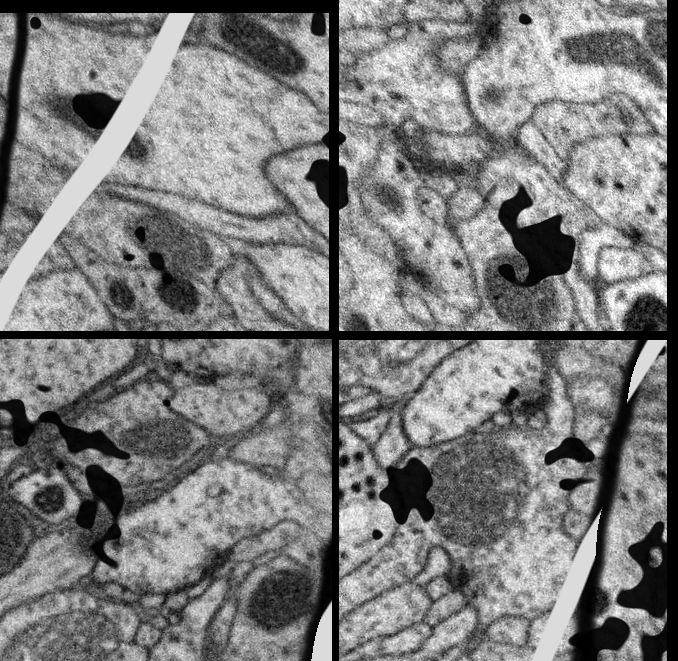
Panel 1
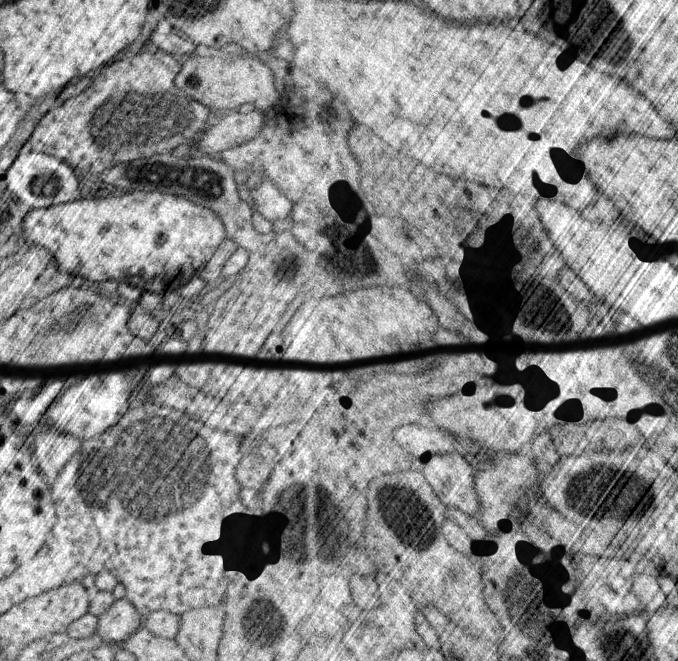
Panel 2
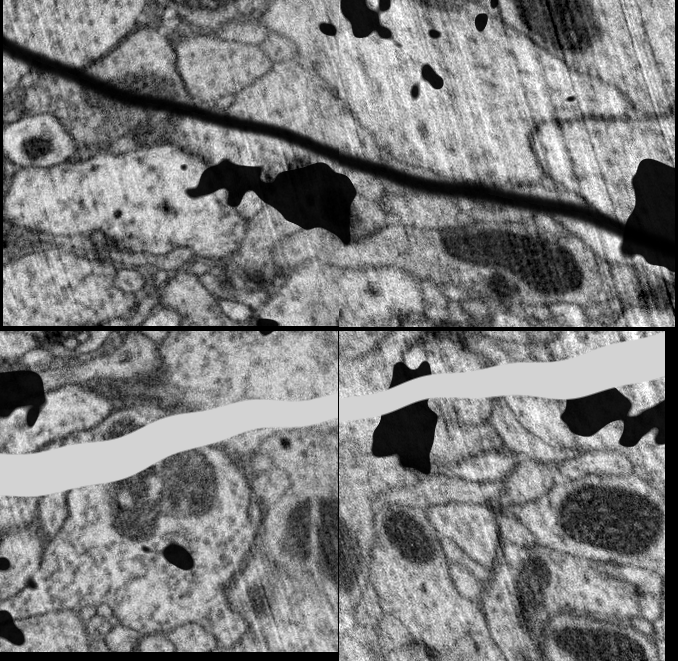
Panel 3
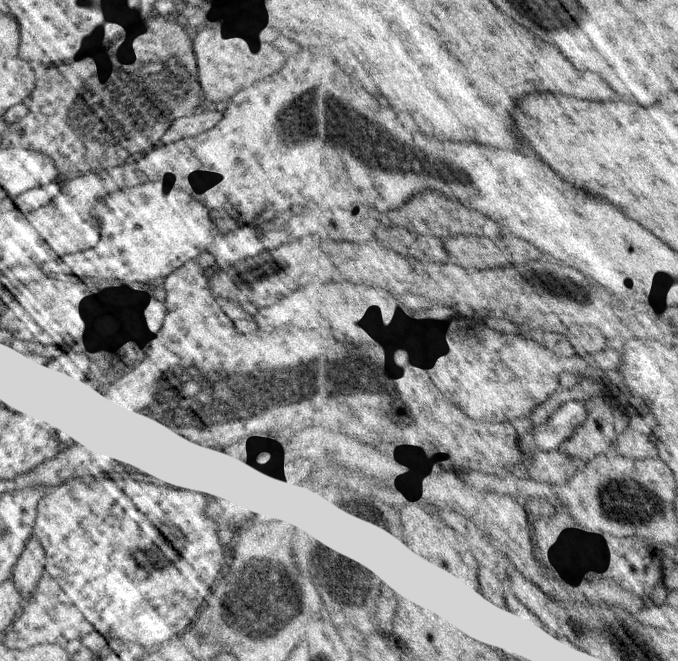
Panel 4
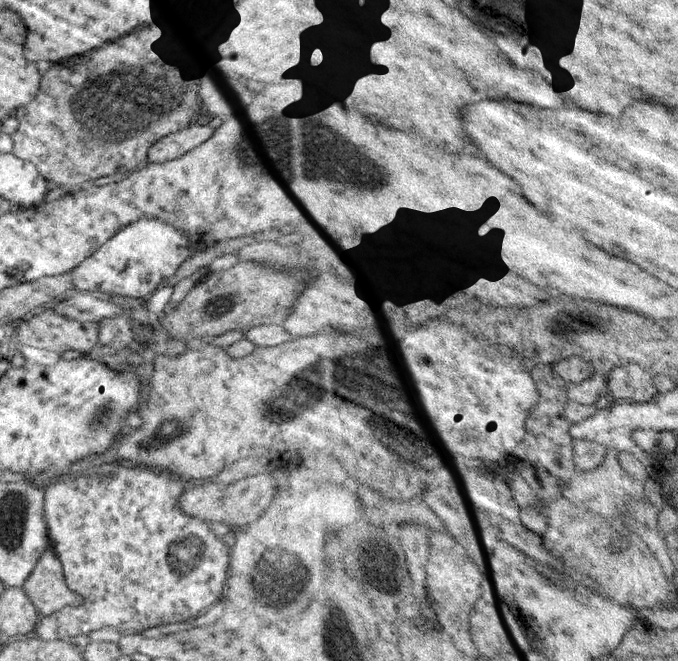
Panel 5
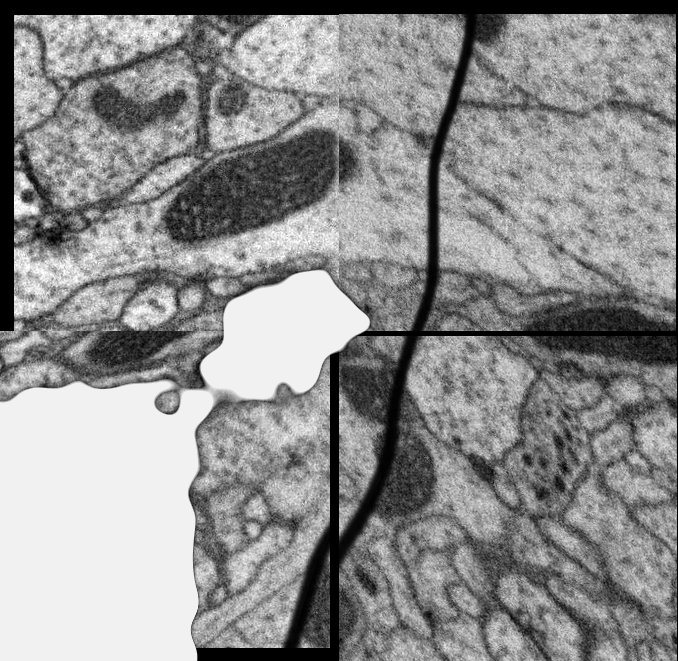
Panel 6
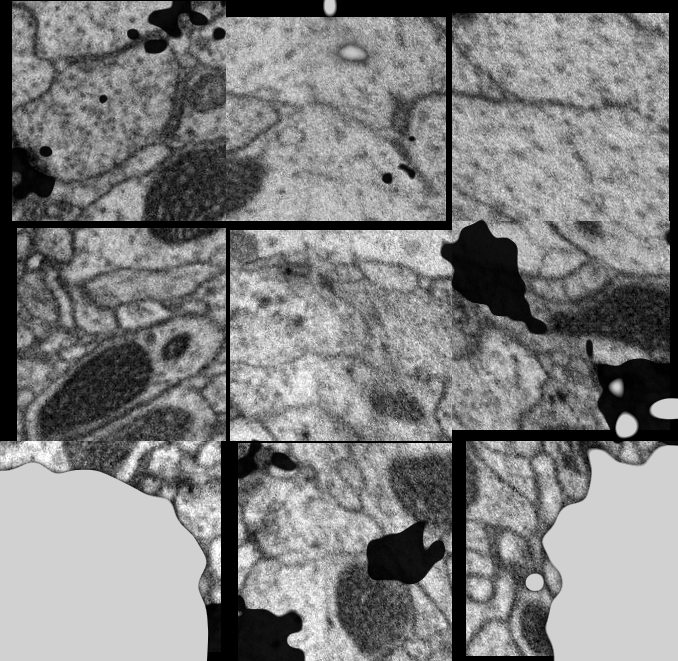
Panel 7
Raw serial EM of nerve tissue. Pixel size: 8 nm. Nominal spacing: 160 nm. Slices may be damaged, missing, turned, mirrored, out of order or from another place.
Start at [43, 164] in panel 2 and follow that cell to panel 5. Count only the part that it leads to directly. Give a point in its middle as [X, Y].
[16, 181]

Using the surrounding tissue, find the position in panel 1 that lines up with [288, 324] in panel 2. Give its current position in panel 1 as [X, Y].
[288, 642]

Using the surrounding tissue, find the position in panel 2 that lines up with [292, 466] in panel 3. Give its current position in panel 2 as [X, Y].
[288, 456]

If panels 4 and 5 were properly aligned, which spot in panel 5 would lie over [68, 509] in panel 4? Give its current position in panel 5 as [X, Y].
[86, 485]

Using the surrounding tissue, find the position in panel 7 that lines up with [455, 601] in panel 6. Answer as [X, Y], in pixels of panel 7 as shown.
[487, 596]

